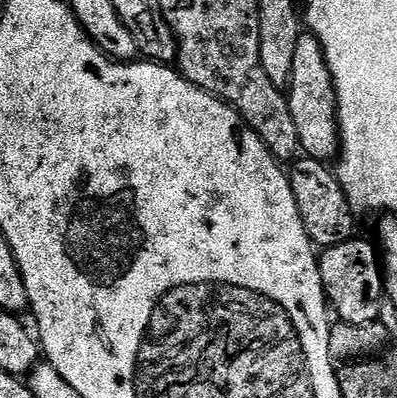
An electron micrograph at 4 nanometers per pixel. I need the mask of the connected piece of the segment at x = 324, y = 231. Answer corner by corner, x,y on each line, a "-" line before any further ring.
307,156
297,157
291,166
288,179
294,192
294,204
298,204
302,228
306,228
306,236
310,236
313,246
327,248
350,240
357,233
357,215
350,200
346,200
346,192
336,178
333,167
327,161

